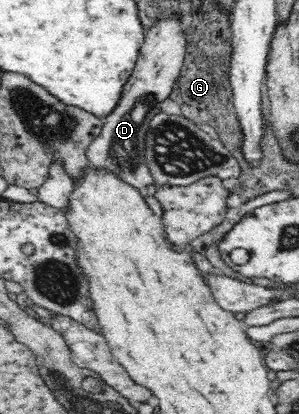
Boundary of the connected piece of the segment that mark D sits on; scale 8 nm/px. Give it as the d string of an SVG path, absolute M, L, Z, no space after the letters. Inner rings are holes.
M177 16L158 20L149 28L115 110L102 119L103 126L99 136L93 138L93 142L87 147L86 155L92 167L111 171L143 193L143 188L154 184L145 164L145 135L149 130L149 121L161 111L160 102L170 96L175 81L179 78L186 46L186 36Z

